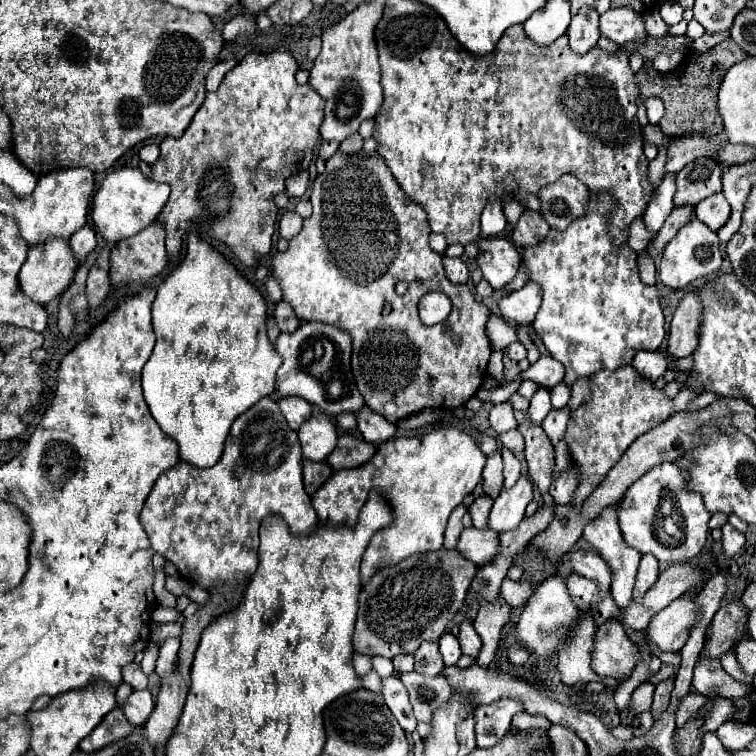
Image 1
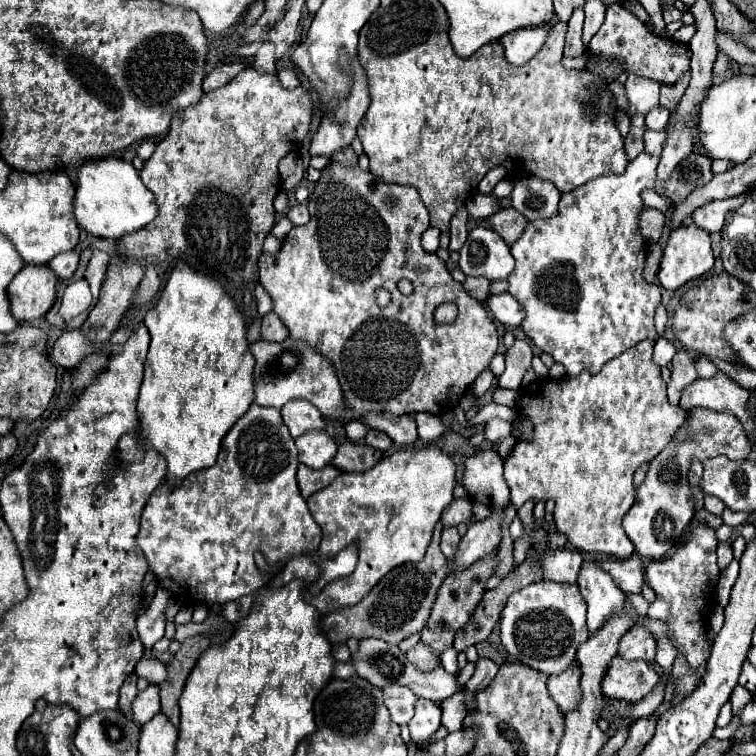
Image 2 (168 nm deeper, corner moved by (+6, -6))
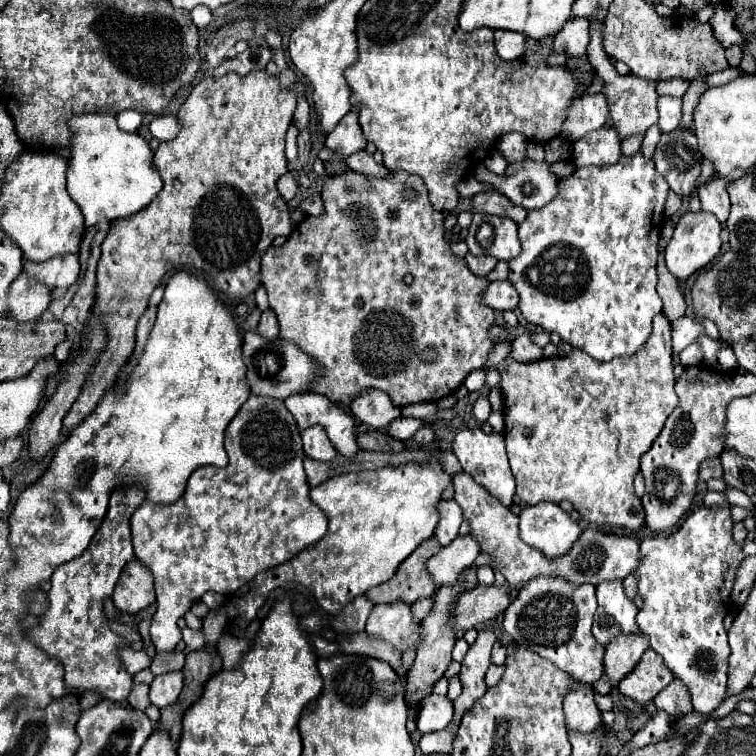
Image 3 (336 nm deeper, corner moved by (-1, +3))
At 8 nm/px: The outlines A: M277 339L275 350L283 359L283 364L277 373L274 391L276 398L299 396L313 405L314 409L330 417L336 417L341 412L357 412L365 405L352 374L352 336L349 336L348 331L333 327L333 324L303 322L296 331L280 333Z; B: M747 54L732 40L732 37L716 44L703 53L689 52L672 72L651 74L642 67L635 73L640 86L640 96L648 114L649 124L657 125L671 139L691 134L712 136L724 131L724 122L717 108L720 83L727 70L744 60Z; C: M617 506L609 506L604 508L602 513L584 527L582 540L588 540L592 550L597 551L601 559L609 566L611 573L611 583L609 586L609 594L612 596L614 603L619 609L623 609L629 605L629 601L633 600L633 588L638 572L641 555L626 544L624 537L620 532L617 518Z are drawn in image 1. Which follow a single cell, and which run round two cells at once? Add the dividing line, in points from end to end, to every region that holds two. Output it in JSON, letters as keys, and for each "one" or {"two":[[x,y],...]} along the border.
{"A":"one","B":{"two":[[642,98],[645,96],[656,96],[661,100],[664,109],[658,124]]},"C":"one"}

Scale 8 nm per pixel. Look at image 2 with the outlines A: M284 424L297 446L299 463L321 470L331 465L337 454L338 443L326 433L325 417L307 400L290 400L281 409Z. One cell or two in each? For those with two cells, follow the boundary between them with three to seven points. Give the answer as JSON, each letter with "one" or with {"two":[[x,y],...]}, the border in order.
{"A":{"two":[[323,431],[321,429],[308,430],[295,439]]}}

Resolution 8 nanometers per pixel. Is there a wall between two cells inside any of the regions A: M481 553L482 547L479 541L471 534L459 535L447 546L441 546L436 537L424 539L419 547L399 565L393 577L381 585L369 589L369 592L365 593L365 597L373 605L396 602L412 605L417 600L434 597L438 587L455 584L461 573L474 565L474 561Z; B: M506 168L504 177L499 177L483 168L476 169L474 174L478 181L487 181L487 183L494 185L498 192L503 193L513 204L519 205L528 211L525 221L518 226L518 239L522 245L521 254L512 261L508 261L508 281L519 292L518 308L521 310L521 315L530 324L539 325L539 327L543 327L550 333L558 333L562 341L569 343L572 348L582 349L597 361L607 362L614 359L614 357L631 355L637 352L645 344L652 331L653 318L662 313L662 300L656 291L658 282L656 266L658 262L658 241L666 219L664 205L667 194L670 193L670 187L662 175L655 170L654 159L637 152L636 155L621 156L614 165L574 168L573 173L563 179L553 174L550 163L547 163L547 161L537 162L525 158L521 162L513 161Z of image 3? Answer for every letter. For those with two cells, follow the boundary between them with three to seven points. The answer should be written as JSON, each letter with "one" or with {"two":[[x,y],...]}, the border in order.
{"A":{"two":[[441,546],[426,561],[426,569],[437,587]]},"B":{"two":[[560,179],[557,183],[556,195],[542,206],[528,211]]}}

